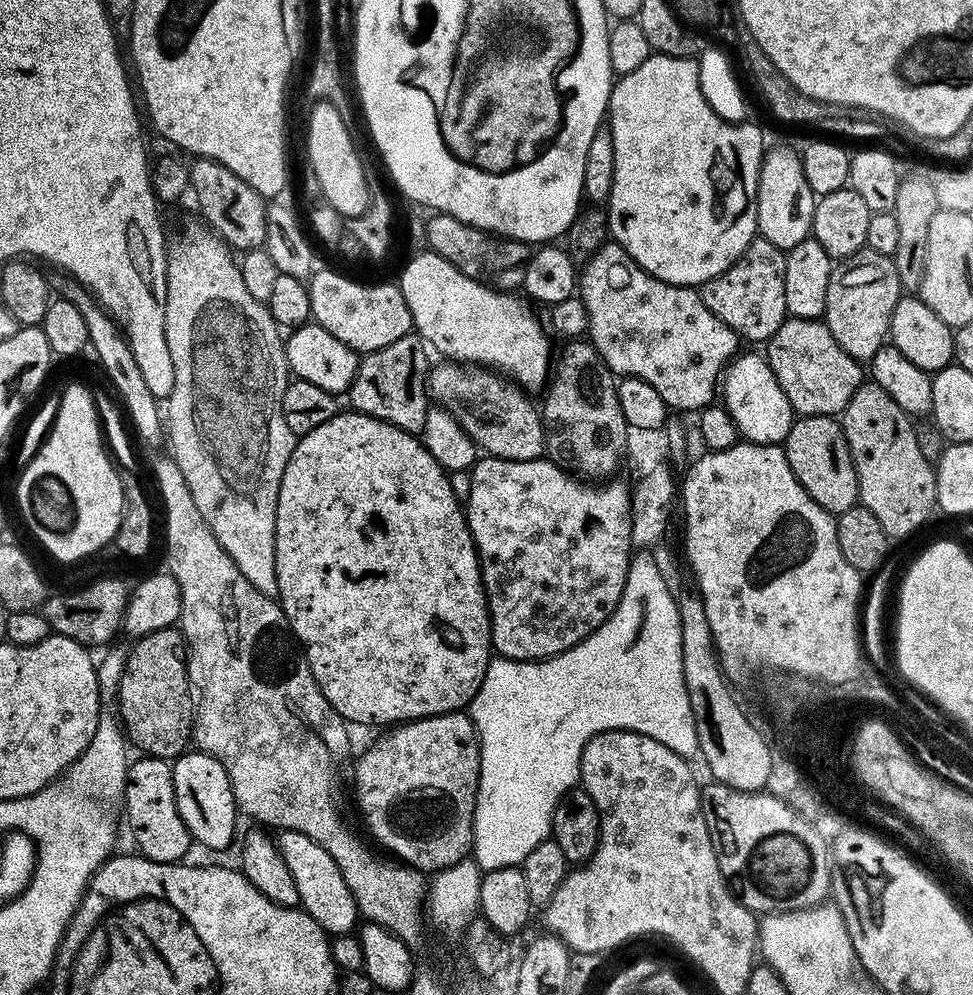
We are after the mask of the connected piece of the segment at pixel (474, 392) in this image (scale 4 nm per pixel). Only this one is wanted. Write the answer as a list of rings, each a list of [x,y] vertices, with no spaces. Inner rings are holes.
[[[449,360],[439,362],[429,371],[429,397],[439,407],[447,409],[481,451],[510,461],[534,461],[545,455],[541,413],[517,385],[481,365]]]

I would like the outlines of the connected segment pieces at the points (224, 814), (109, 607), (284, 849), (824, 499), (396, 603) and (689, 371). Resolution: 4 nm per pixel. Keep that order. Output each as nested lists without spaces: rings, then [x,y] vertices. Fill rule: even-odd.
[[[188,750],[176,757],[172,764],[174,778],[174,798],[182,822],[197,845],[204,848],[228,848],[232,844],[232,835],[236,832],[238,809],[230,786],[230,778],[210,754],[199,750]]]
[[[108,576],[72,593],[51,593],[40,607],[49,629],[58,636],[72,638],[87,648],[109,645],[121,631],[130,595],[129,585]]]
[[[281,831],[278,836],[278,847],[294,878],[294,886],[300,895],[300,907],[310,913],[314,922],[318,922],[318,926],[322,926],[324,931],[333,937],[351,933],[358,924],[356,903],[346,882],[342,882],[342,874],[338,866],[334,866],[330,854],[326,854],[326,850],[318,846],[318,842],[310,842],[306,834],[297,832]]]
[[[801,416],[793,419],[790,434],[782,445],[786,462],[794,470],[794,478],[826,511],[839,514],[857,507],[860,491],[854,470],[854,458],[836,416]]]
[[[340,410],[330,422],[322,422],[318,430],[310,430],[310,434],[299,437],[290,454],[290,462],[286,462],[286,474],[282,474],[282,486],[278,490],[278,510],[276,511],[276,577],[278,578],[278,603],[284,610],[284,617],[288,619],[288,626],[292,629],[293,637],[302,645],[302,655],[308,661],[310,670],[330,706],[338,710],[338,714],[349,725],[355,724],[388,724],[384,726],[399,726],[410,720],[421,720],[427,716],[438,714],[450,714],[467,709],[472,699],[478,694],[482,686],[482,678],[486,674],[486,666],[489,660],[493,659],[494,649],[492,646],[492,619],[488,613],[488,600],[484,597],[484,583],[480,577],[480,555],[476,552],[476,543],[472,541],[472,535],[468,529],[468,518],[465,509],[462,507],[462,500],[456,497],[452,489],[449,473],[426,450],[423,439],[419,435],[412,435],[396,425],[388,424],[384,420],[367,416],[353,410]]]
[[[607,242],[582,264],[578,272],[578,299],[586,306],[587,339],[617,377],[632,377],[654,386],[669,409],[680,414],[699,413],[717,399],[718,385],[729,364],[737,355],[738,337],[726,322],[706,310],[699,291],[692,286],[667,284],[649,274],[621,244]]]

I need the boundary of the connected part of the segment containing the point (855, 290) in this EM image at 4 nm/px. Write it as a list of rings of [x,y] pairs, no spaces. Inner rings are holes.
[[[865,246],[833,267],[830,286],[826,286],[826,310],[822,319],[827,324],[830,334],[834,334],[834,342],[838,342],[838,346],[842,346],[842,350],[846,350],[850,358],[871,362],[874,354],[878,354],[878,350],[889,339],[890,318],[894,314],[894,306],[898,306],[901,295],[895,259],[878,254],[873,248]]]

